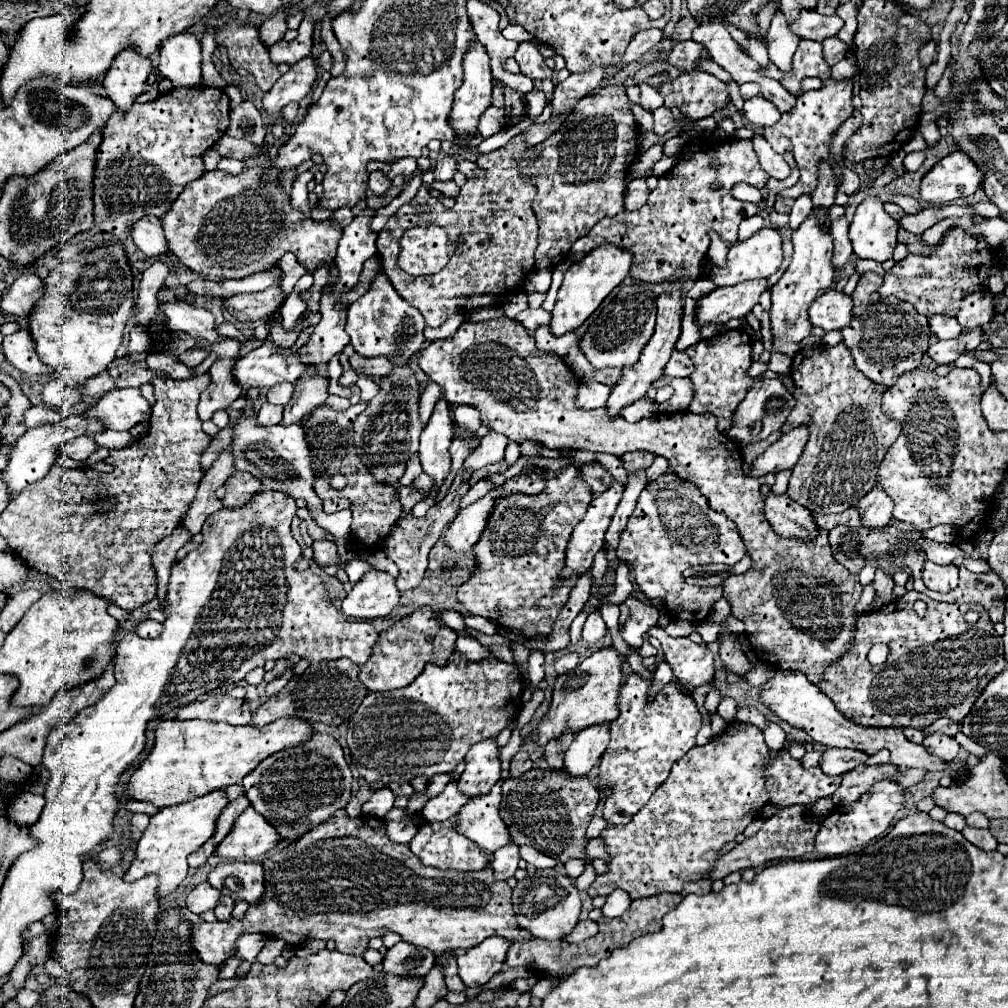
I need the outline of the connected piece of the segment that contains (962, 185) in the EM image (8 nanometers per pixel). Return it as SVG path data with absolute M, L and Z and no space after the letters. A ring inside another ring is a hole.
M953 152L939 160L935 168L921 180L921 198L929 204L949 204L957 198L975 194L983 184L983 174L975 162Z

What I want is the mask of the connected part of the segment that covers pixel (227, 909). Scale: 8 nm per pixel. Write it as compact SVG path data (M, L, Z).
M221 896L219 898L219 904L215 906L215 916L217 916L217 920L229 920L231 918L231 912L233 912L233 900L229 898L229 896Z

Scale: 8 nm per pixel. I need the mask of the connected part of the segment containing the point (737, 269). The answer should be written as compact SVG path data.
M759 230L745 242L735 244L727 254L725 268L711 274L715 286L735 286L745 280L769 278L783 262L779 230Z

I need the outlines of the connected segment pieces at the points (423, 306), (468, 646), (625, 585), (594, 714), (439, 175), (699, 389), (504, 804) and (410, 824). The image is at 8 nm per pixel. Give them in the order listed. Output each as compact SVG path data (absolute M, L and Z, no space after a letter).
M517 134L507 146L477 156L475 164L487 174L469 178L461 186L455 208L447 210L435 196L431 196L425 186L421 186L415 200L411 200L411 204L403 204L403 208L391 216L387 228L379 232L377 248L383 258L383 244L399 242L407 228L417 226L423 220L435 222L447 230L451 240L451 262L439 274L409 276L399 270L393 256L385 258L385 274L389 282L403 300L423 314L427 326L437 328L453 314L471 314L483 306L502 304L505 301L499 300L511 298L515 294L515 287L516 292L519 292L521 281L531 274L535 264L533 254L537 248L537 218L533 214L531 202L537 194L537 188L519 174L519 162L531 150L533 148L523 142L523 136Z
M457 636L455 646L459 648L459 652L463 652L463 654L465 654L467 658L471 658L471 660L483 660L483 658L491 656L491 654L489 654L489 650L487 650L485 646L481 646L481 644L479 644L475 638Z
M625 562L619 564L619 570L617 570L617 578L615 578L617 586L615 586L615 592L607 598L607 602L603 604L623 604L623 598L627 598L631 592L633 592L633 584L629 580L629 568Z
M613 646L601 648L585 658L575 670L557 676L553 686L553 700L547 716L541 720L537 728L537 744L545 746L551 738L559 738L567 728L579 732L587 726L611 722L619 716L617 696L623 684L623 664L627 656L619 654Z
M443 156L441 160L437 160L437 164L435 164L435 180L439 180L439 182L451 180L455 172L457 172L457 160L453 156Z
M727 330L709 340L699 340L687 348L687 356L693 360L695 370L689 376L693 382L693 400L688 408L695 414L713 414L717 418L731 418L747 390L755 384L745 372L751 366L751 336L745 330Z
M529 770L521 778L507 778L503 782L503 800L501 800L501 818L509 826L511 840L517 846L533 846L539 852L557 858L559 862L567 862L571 858L587 858L587 826L589 820L577 822L573 820L573 810L569 808L591 808L591 818L595 814L601 788L599 780L579 778L569 780L563 776L563 770L539 772Z
M401 820L401 822L387 822L387 836L393 842L409 844L411 838L417 832L417 824L413 820Z

